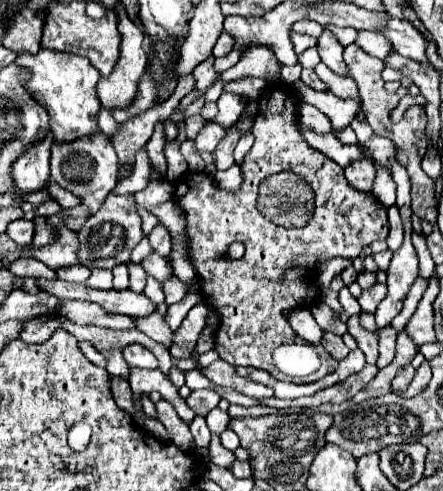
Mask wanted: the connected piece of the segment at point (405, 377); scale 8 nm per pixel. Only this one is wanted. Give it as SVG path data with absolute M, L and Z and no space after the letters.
M408 364L399 372L399 374L395 377L395 379L392 382L392 390L397 392L404 392L409 386L409 383L411 382L413 376L415 373L415 369L411 366L411 364Z

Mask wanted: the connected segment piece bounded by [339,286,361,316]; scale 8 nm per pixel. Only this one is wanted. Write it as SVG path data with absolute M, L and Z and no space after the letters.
M347 286L339 292L339 302L341 302L341 306L343 306L343 310L349 314L349 316L355 316L355 314L359 314L361 312L361 306L359 306L359 302L349 294L349 290L347 290Z

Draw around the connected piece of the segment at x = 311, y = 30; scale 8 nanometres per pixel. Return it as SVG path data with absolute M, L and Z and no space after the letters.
M299 20L293 24L291 32L293 34L309 34L309 36L319 38L319 34L323 34L323 26L319 26L317 22L311 22L311 20Z

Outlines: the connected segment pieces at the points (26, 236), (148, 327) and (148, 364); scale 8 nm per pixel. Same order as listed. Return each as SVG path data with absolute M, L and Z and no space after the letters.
M15 220L9 224L9 228L6 230L7 235L20 246L29 245L33 239L35 233L35 226L31 220Z
M153 312L151 316L139 318L137 320L137 328L141 332L145 332L151 340L161 342L165 348L171 348L171 344L173 344L173 330L169 328L169 324L167 324L167 320L165 320L163 314Z
M129 344L127 348L123 348L123 356L127 360L127 364L131 368L147 368L147 370L153 370L157 368L157 358L141 344Z

